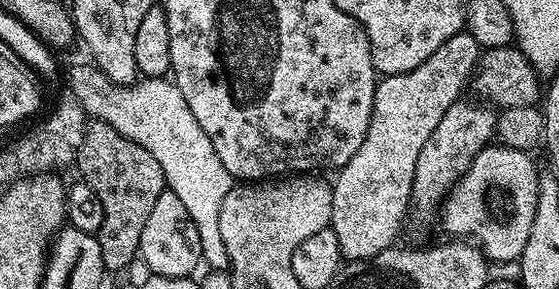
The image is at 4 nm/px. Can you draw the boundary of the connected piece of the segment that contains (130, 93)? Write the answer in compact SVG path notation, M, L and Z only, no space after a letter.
M89 60L71 63L65 74L65 82L69 85L66 86L68 93L83 104L90 119L111 124L115 132L127 136L127 140L135 140L135 144L147 148L147 152L159 160L165 173L166 187L183 200L191 220L197 225L204 265L224 271L229 265L229 257L223 236L219 233L219 208L231 186L221 171L218 158L206 156L194 162L189 159L192 154L201 154L204 150L206 153L209 137L203 128L199 128L195 112L187 108L187 100L183 100L183 92L179 92L177 83L168 77L141 78L132 86L117 86Z

